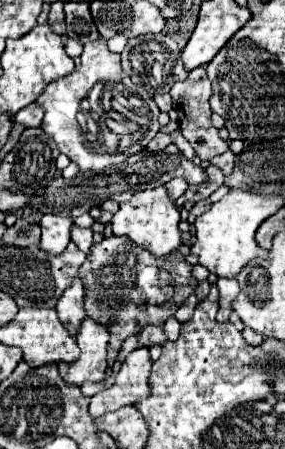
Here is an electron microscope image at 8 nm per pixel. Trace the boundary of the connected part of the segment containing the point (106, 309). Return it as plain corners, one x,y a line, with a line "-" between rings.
104,237
96,243
80,267
84,283
84,307
94,319
102,319
110,331
110,347
120,349
128,335
138,333
144,325
164,325
178,305
194,291
198,281
192,277
192,265
180,251
156,257
148,249
134,245
128,237

